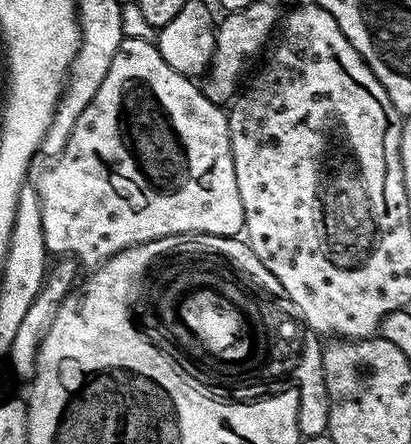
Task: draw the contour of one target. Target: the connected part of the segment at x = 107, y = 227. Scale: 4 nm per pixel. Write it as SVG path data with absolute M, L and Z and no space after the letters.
M125 36L118 47L118 55L114 55L114 63L110 63L110 71L106 71L106 79L102 79L102 87L98 87L98 95L90 99L90 107L78 115L78 123L74 123L74 131L59 157L38 180L40 206L42 207L42 231L49 254L68 254L76 257L81 266L95 267L107 261L115 253L121 253L134 245L141 245L154 239L162 239L179 233L209 233L219 237L239 238L244 233L244 208L242 195L238 195L238 179L234 175L234 159L232 144L228 134L228 114L219 104L211 102L204 94L203 88L196 85L187 73L179 73L162 59L159 44L147 41L144 37Z

